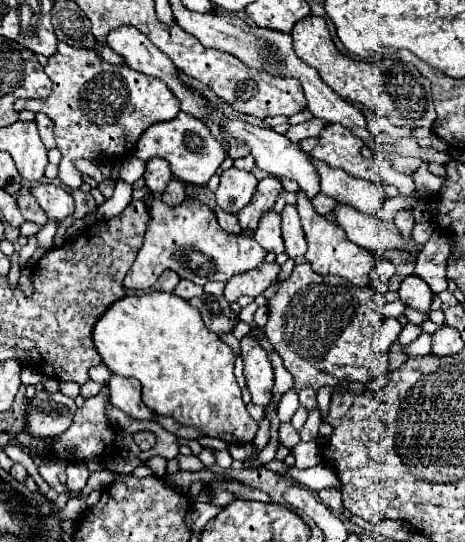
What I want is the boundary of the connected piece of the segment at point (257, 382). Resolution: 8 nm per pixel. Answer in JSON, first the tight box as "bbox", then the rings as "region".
{"bbox":[241,335,273,405],"region":[[[251,335],[241,339],[241,357],[243,357],[243,375],[251,391],[255,405],[267,405],[271,401],[273,387],[273,367],[267,357],[267,351],[253,341]]]}

